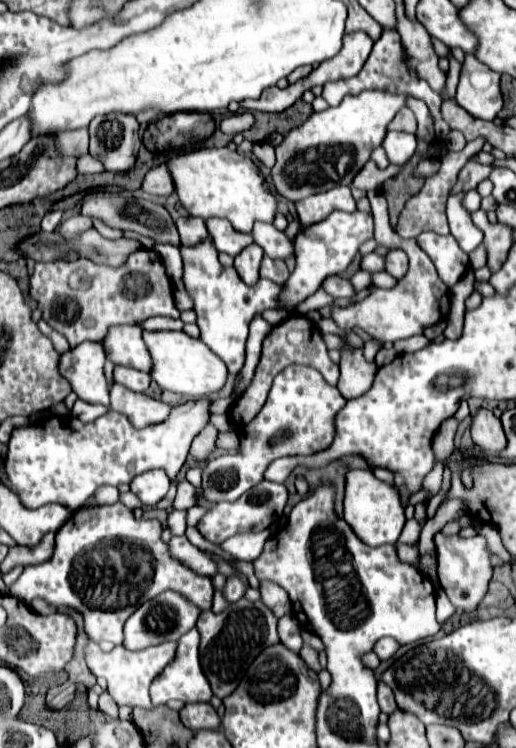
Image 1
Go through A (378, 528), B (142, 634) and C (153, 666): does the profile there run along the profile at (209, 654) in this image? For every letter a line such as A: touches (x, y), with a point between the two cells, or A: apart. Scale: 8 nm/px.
A: apart
B: touches (197, 619)
C: apart

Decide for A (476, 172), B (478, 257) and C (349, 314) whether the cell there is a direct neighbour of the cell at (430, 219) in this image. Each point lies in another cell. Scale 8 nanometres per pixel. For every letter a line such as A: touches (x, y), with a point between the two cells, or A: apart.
A: touches (457, 176)
B: apart
C: touches (400, 236)

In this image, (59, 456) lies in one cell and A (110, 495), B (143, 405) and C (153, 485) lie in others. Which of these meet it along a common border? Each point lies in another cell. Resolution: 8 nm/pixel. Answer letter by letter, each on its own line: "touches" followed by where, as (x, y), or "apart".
A: touches (105, 485)
B: touches (132, 423)
C: touches (151, 469)

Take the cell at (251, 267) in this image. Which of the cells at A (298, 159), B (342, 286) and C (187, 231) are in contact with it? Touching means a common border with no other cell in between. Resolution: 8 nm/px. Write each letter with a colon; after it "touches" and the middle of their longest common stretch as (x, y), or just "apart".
A: apart
B: apart
C: apart

